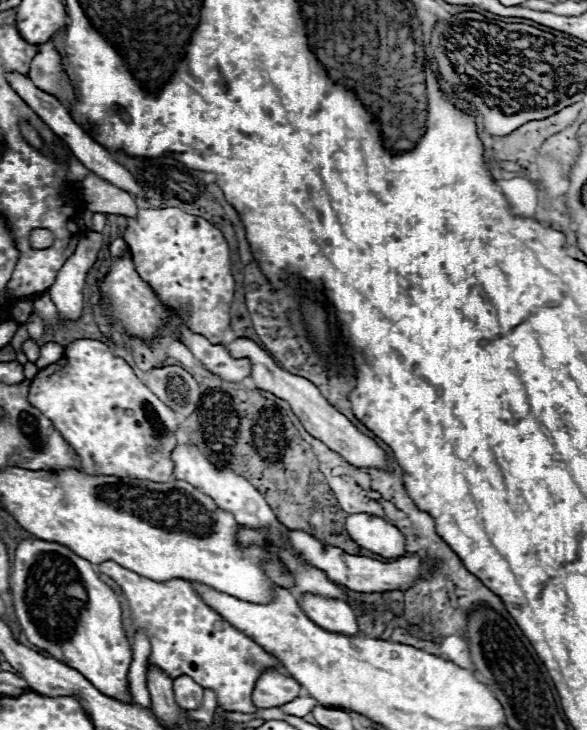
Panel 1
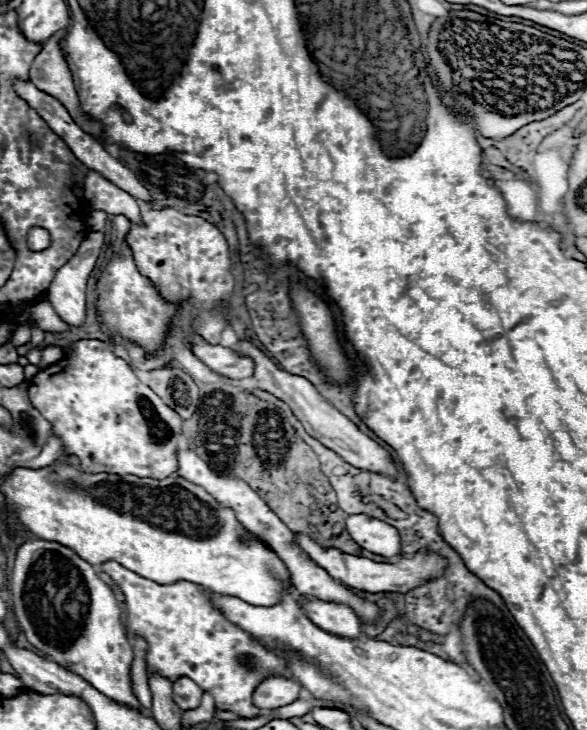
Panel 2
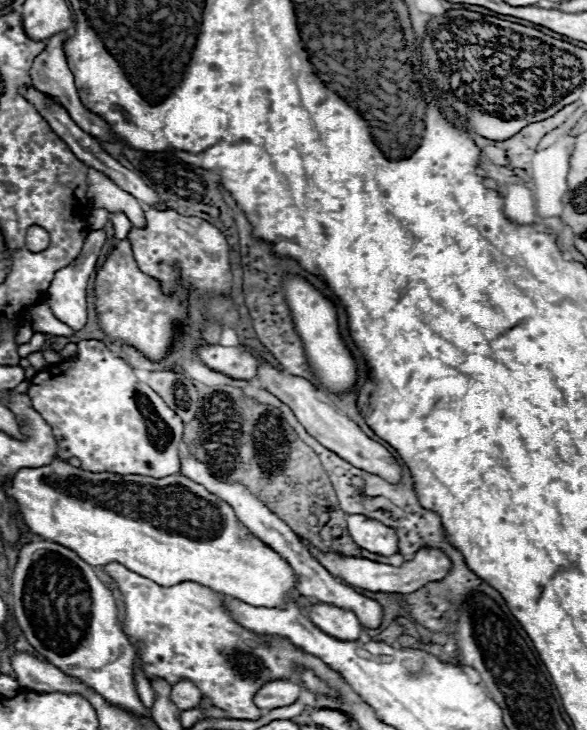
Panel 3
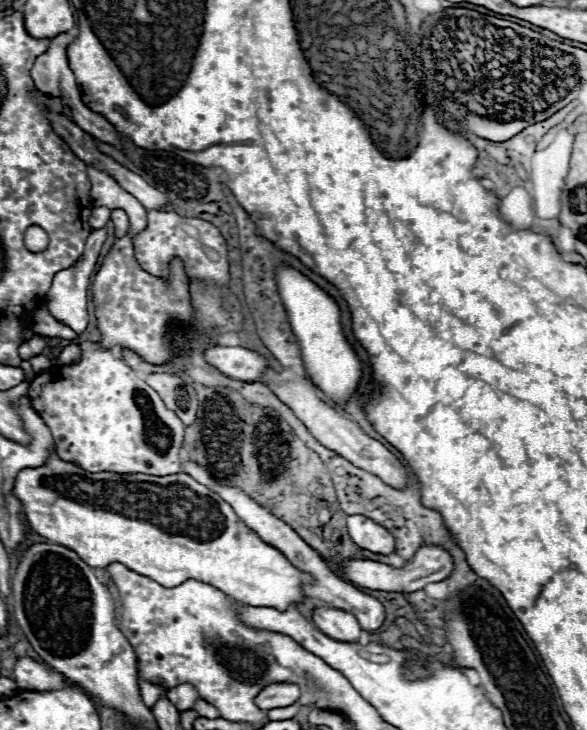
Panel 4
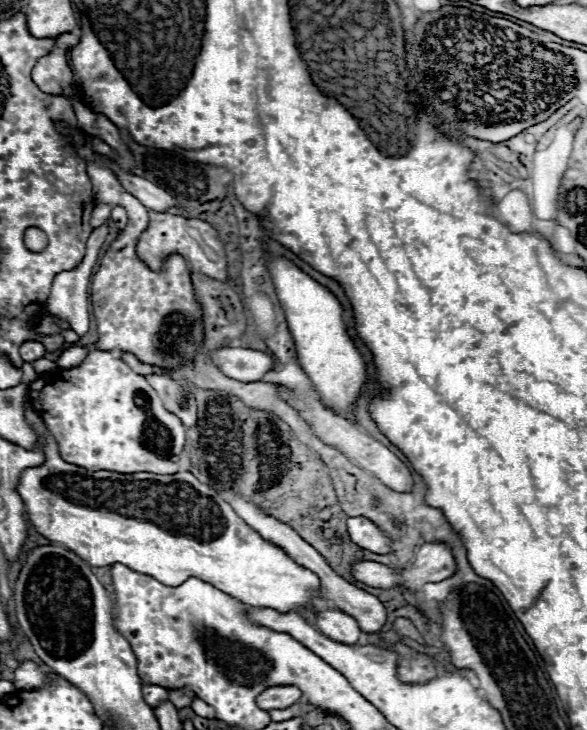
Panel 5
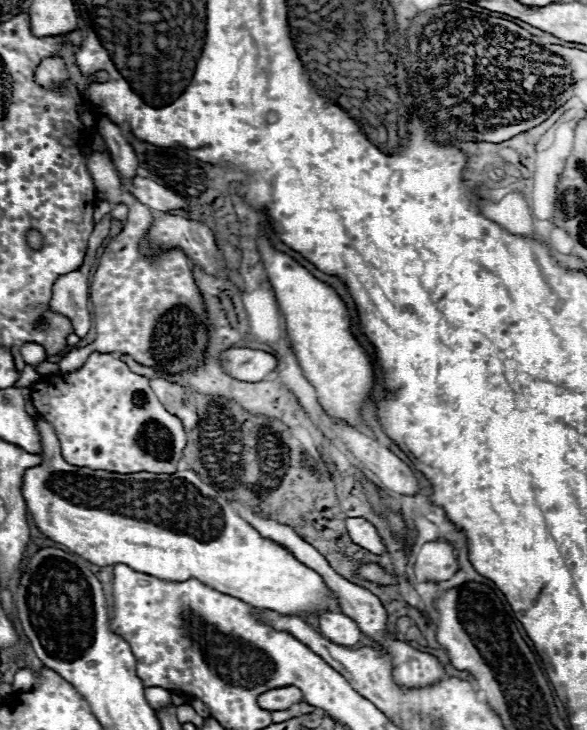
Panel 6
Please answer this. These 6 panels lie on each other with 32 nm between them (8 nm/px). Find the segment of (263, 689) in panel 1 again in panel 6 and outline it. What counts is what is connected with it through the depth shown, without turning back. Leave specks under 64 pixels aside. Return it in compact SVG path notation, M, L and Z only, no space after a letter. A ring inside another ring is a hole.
M286 686L286 688L274 688L274 690L268 690L264 694L258 696L258 704L264 708L264 710L288 710L290 706L298 704L302 700L302 692L294 686Z

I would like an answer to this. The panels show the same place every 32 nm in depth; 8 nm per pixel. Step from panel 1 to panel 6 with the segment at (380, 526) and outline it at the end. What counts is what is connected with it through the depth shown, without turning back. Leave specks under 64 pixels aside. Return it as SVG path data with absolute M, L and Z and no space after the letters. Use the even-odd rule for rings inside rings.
M348 518L346 528L348 528L348 534L350 534L354 544L358 544L358 546L374 552L374 554L384 554L386 552L386 546L382 544L382 538L378 536L376 528L368 520Z

